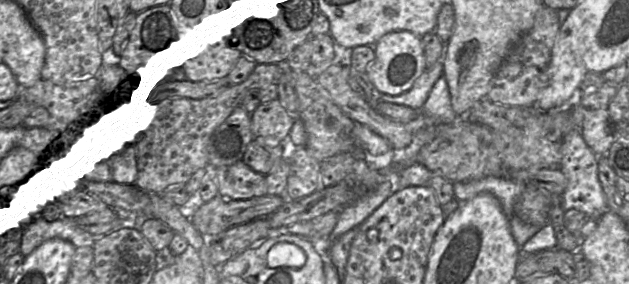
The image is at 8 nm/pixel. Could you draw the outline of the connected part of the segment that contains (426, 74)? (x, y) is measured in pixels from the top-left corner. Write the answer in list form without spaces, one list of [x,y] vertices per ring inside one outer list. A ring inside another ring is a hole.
[[[441,57],[434,65],[426,68],[408,91],[396,96],[380,92],[380,99],[393,104],[408,106],[415,110],[421,110],[434,84],[443,75],[443,71],[444,63]]]

